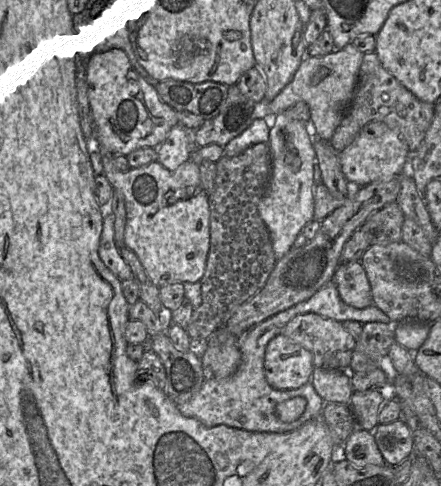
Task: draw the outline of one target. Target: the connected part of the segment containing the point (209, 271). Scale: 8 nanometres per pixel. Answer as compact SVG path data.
M269 142L257 143L237 156L223 155L216 162L214 191L208 195L210 249L200 281L202 303L185 328L192 340L207 341L216 329L226 325L238 307L264 287L275 267L270 234L258 210L269 186L271 167Z

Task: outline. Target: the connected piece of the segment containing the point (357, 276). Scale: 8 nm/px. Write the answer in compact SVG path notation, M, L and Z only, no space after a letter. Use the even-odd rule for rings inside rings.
M360 261L341 262L334 273L333 282L347 305L362 309L373 304L371 286Z

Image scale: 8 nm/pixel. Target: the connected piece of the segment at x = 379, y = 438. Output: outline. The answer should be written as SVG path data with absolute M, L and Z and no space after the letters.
M404 419L378 424L373 434L386 464L396 466L414 456L413 432Z

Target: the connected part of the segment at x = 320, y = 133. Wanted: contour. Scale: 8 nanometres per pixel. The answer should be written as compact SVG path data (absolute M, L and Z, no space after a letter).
M352 43L324 56L306 56L293 79L272 101L266 103L265 121L270 121L271 118L275 118L275 115L286 111L298 102L305 102L310 109L313 136L330 141L353 97L362 59L363 53L358 51Z

